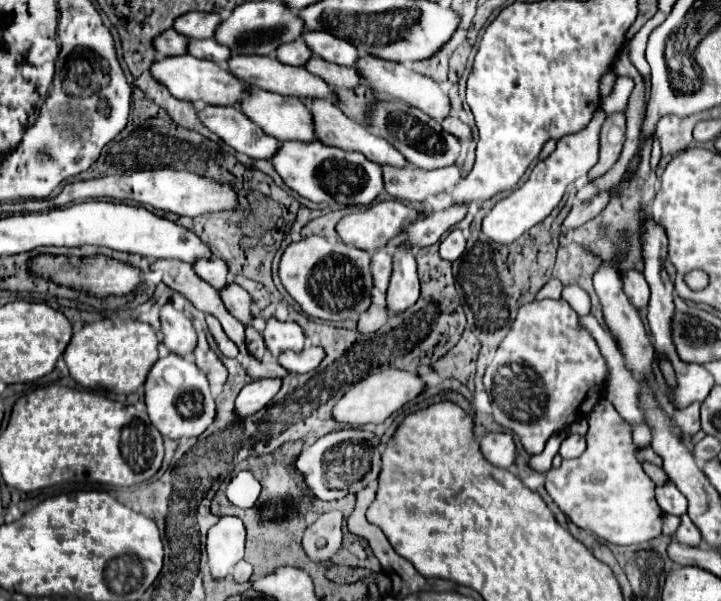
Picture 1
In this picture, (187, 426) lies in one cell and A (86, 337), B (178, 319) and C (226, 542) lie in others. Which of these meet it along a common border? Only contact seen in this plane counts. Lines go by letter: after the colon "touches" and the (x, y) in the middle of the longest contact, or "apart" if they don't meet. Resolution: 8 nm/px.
A: touches (148, 371)
B: touches (180, 355)
C: apart

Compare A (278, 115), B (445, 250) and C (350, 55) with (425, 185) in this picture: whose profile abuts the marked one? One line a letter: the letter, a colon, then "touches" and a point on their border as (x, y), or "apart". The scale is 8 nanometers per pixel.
A: apart
B: apart
C: apart

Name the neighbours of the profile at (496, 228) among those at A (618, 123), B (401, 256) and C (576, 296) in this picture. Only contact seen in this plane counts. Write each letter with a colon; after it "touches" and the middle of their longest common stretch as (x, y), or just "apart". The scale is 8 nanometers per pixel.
A: touches (599, 143)
B: apart
C: apart

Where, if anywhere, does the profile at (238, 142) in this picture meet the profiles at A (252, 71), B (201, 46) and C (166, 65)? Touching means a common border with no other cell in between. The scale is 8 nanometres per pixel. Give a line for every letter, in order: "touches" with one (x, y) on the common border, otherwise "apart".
A: apart
B: apart
C: touches (216, 105)

